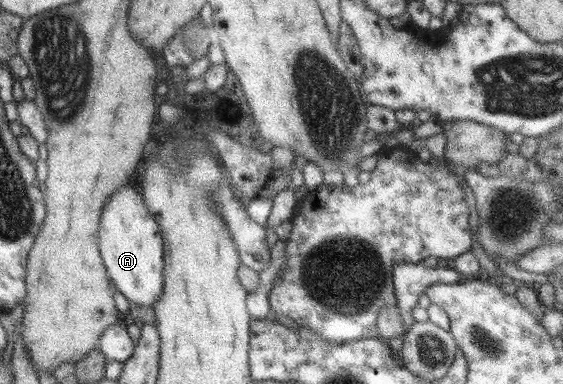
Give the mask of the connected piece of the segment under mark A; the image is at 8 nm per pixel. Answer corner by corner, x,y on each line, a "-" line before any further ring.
126,184
109,196
100,214
97,236
100,258
112,288
122,293
129,303
140,307
153,307
163,286
163,241
158,224
148,213
142,196
134,187

